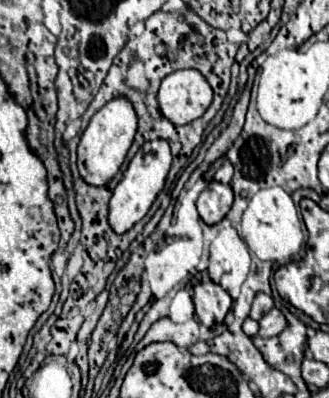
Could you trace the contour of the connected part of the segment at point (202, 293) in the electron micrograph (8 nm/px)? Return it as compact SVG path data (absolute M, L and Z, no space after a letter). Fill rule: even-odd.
M204 280L196 284L192 300L194 300L196 318L208 328L214 324L222 324L226 312L232 306L230 294L218 284L214 284L212 280Z

